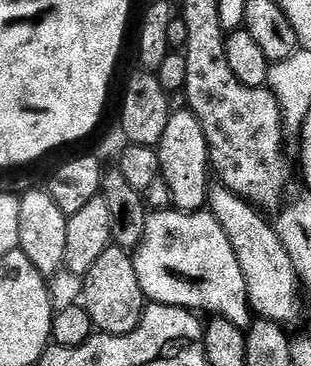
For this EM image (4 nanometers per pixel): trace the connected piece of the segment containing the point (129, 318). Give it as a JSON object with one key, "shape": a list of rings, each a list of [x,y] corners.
{"shape":[[[108,245],[97,257],[82,284],[82,302],[87,308],[92,324],[100,332],[127,335],[139,326],[145,310],[145,296],[137,281],[134,258],[124,248]]]}

